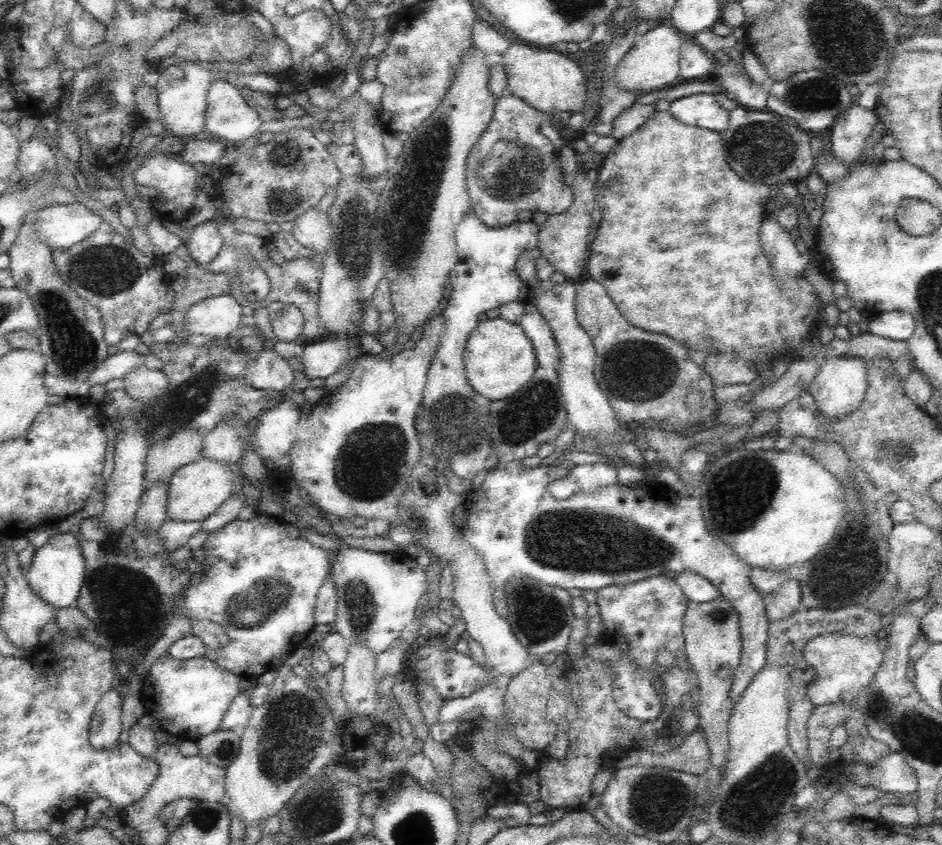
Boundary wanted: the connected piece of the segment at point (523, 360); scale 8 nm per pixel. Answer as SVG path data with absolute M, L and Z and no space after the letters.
M496 317L480 322L468 337L463 353L465 374L470 386L490 401L504 400L522 388L539 362L532 341L519 323Z

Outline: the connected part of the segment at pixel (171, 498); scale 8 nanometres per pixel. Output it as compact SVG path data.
M206 457L180 467L169 480L167 492L167 520L202 522L206 520L238 488L237 467L227 466Z

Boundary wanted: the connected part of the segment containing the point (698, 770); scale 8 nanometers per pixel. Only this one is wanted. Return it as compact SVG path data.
M696 730L684 736L680 746L670 747L663 753L632 748L613 768L621 769L640 763L645 767L664 766L702 777L709 767L710 758L707 740L704 734Z

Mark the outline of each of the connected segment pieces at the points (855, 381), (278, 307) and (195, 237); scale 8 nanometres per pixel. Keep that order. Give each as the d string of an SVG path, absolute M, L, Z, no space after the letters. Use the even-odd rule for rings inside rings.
M830 356L820 365L819 371L814 375L813 381L807 390L814 397L818 410L823 414L825 422L842 420L848 414L860 408L865 397L867 383L867 368L865 360L854 356Z
M274 301L267 307L267 311L276 341L296 342L299 340L304 326L304 317L296 305Z
M216 222L200 223L186 240L187 252L200 266L206 267L218 256L222 243Z

